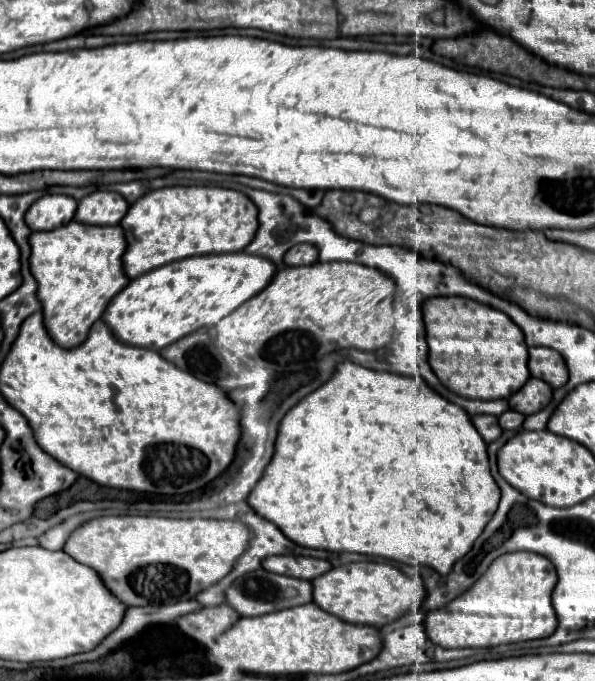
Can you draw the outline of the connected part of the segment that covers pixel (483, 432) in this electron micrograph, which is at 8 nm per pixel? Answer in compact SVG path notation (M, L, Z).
M478 414L478 416L472 416L472 422L476 426L476 430L480 432L480 436L484 438L484 442L494 442L500 434L502 434L502 428L498 424L498 416L488 416L488 414Z

